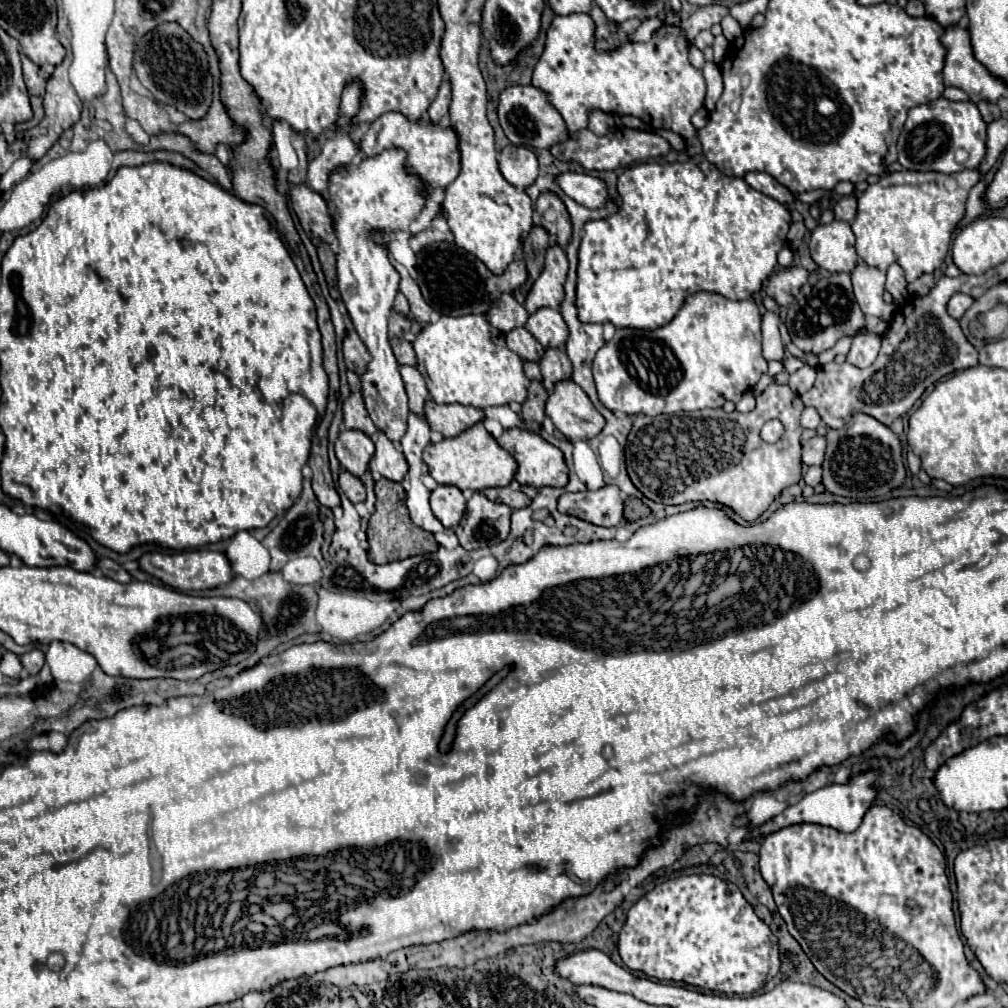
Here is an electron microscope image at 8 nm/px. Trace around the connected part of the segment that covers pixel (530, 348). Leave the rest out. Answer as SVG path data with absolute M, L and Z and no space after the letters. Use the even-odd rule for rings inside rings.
M516 327L516 329L508 331L506 333L506 343L522 359L526 359L526 361L540 361L542 347L524 327Z

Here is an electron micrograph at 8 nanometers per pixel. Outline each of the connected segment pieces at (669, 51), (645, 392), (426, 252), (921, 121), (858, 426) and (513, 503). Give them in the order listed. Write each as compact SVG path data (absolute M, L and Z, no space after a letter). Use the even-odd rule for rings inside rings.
M556 15L546 33L544 53L534 67L532 85L546 93L572 133L588 125L590 111L600 109L634 115L654 129L670 129L692 139L696 129L690 119L704 105L706 83L700 69L690 65L688 47L684 31L678 25L664 23L648 43L622 43L612 51L598 51L596 23L590 15Z
M714 293L690 295L676 317L658 329L616 329L614 337L598 351L594 359L594 381L602 405L610 411L622 411L626 415L648 415L660 413L696 411L696 409L718 409L724 401L738 403L744 391L754 387L766 373L766 359L762 357L760 345L760 313L752 299L728 301Z
M432 243L418 253L418 285L424 299L442 315L486 313L488 307L506 291L514 291L528 277L524 261L512 261L502 275L494 275L478 257L454 243Z
M944 97L910 109L906 125L898 137L898 163L910 171L958 173L962 169L978 169L986 155L986 123L978 107L970 101L948 101ZM956 151L968 151L966 163L956 163Z
M854 415L846 427L828 429L826 433L826 457L822 463L822 485L828 493L850 499L874 501L898 489L906 481L906 469L902 461L902 445L894 431L876 421L870 415Z
M488 487L482 491L488 499L492 501L500 501L500 503L506 503L510 505L512 509L516 507L526 507L530 503L530 499L522 493L522 491L514 491L510 487Z

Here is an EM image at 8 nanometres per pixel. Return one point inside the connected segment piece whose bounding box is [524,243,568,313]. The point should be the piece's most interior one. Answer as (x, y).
(548, 290)

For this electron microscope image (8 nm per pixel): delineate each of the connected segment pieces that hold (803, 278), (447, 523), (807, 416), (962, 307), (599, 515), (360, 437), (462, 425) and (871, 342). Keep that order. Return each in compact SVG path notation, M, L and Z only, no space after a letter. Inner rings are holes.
M793 266L776 271L766 281L764 293L772 297L778 305L786 307L794 299L800 288L807 282L809 272L802 267Z
M438 485L430 493L430 505L432 505L432 513L438 517L438 521L444 527L454 529L464 515L466 499L456 485Z
M806 407L804 413L802 413L800 423L802 423L802 427L806 427L806 429L816 429L816 427L820 425L820 415L818 415L818 411L816 411L814 407Z
M956 293L950 297L948 301L948 313L954 317L954 319L960 319L964 315L964 311L974 303L974 299L970 295L964 295L964 293ZM968 299L968 303L966 303Z
M604 485L598 491L562 493L558 511L576 515L592 525L616 527L622 521L622 495L616 485Z
M346 429L338 435L338 439L334 443L334 451L336 451L340 465L346 471L350 471L352 475L360 477L368 469L370 457L374 453L374 443L362 431Z
M426 399L424 419L430 425L430 429L442 433L444 437L454 437L462 433L466 427L482 421L484 413L482 409L476 409L476 407L464 407L456 403L442 405L442 403L434 403L432 399Z
M854 335L850 353L848 353L848 361L860 369L872 365L872 361L876 359L880 351L880 337L874 335Z

